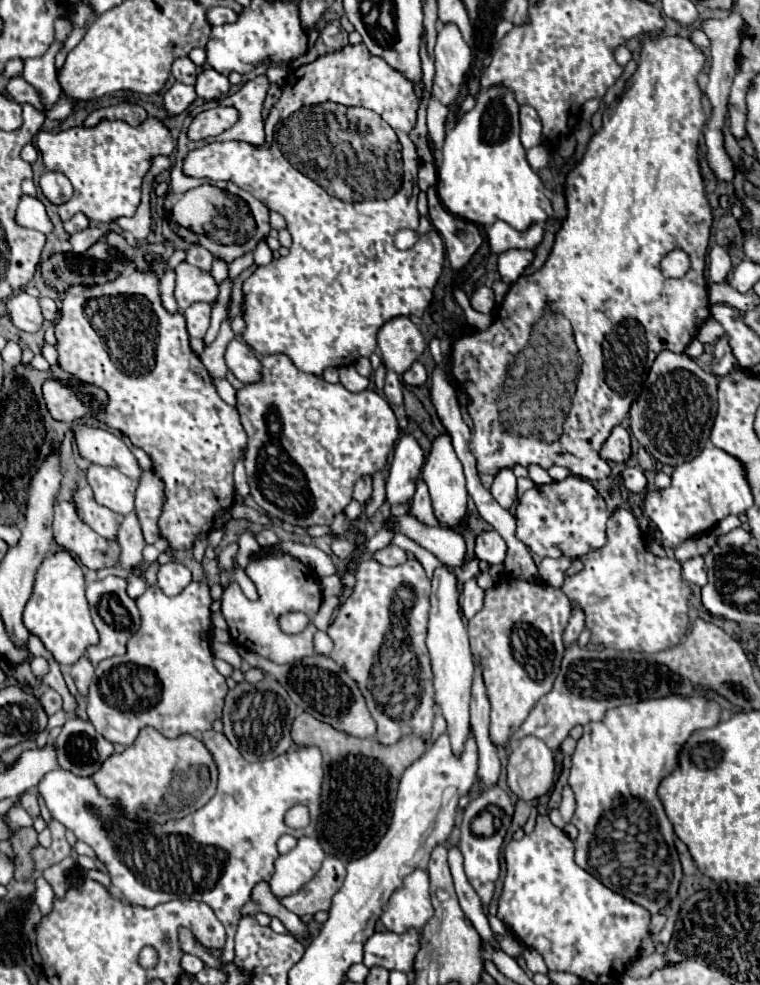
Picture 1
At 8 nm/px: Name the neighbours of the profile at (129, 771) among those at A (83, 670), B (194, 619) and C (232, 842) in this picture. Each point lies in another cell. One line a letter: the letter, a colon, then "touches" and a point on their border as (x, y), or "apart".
A: apart
B: touches (161, 733)
C: touches (170, 819)

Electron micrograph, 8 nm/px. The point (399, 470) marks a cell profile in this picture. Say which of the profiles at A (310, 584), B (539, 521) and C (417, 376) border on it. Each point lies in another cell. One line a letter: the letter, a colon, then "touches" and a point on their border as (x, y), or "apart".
A: apart
B: apart
C: apart

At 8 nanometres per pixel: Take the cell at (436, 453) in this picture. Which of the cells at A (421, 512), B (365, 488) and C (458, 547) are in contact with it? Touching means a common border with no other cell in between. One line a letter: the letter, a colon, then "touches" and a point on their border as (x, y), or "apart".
A: touches (430, 501)
B: apart
C: touches (448, 529)

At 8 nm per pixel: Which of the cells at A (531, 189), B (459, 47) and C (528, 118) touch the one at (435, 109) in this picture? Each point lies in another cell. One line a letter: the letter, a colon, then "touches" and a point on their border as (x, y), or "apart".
A: touches (444, 140)
B: touches (441, 102)
C: apart

